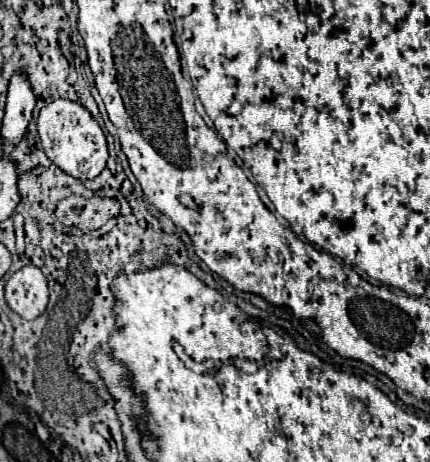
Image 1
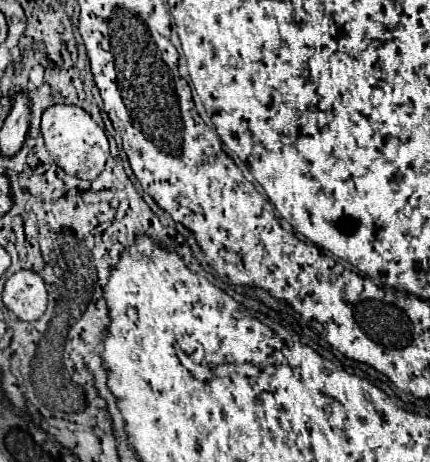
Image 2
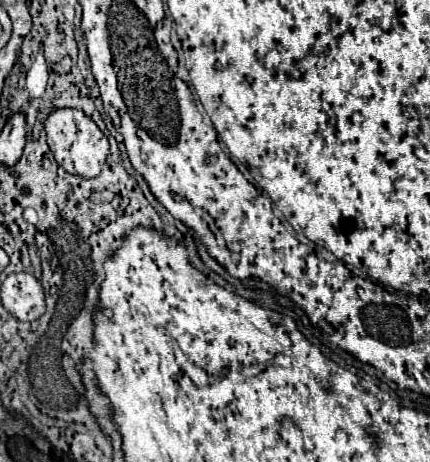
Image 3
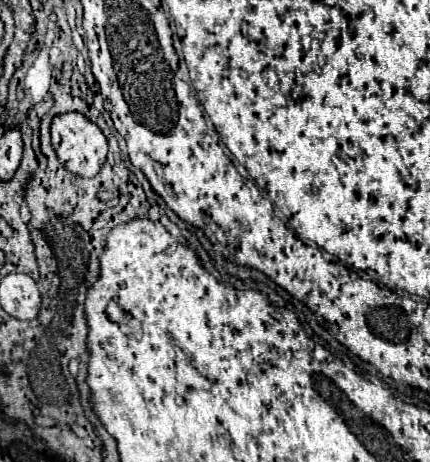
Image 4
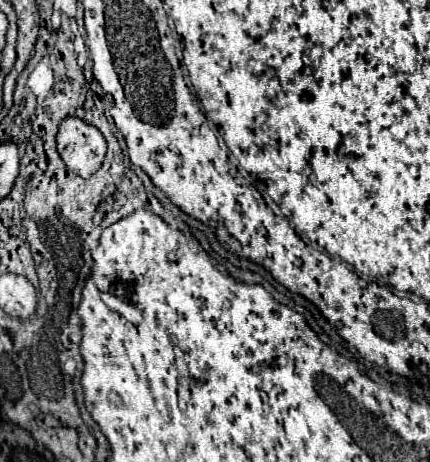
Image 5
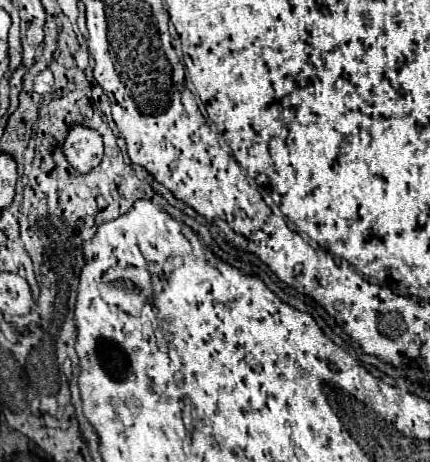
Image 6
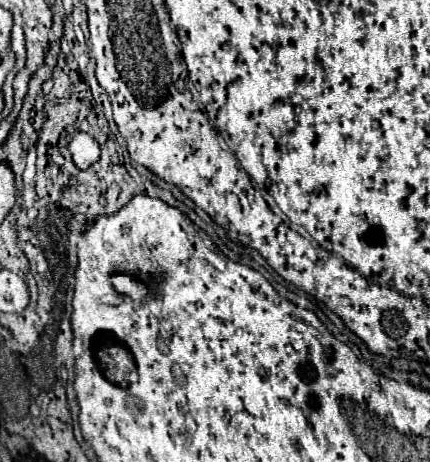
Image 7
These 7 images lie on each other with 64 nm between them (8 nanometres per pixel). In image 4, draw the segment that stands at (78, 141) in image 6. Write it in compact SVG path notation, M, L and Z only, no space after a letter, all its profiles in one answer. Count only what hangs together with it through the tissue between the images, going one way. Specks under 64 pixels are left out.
M66 112L52 120L50 132L52 132L52 148L56 150L58 160L64 164L66 170L70 170L82 178L92 178L100 172L100 168L106 160L108 142L106 142L106 136L100 132L100 128L94 122L90 122L88 118L84 118L78 112Z

